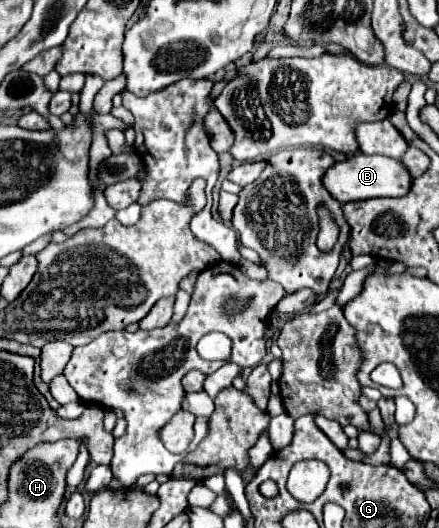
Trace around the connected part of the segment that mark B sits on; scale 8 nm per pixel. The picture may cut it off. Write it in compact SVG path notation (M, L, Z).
M354 154L352 158L346 158L342 162L336 162L328 172L324 186L338 198L338 202L346 204L352 200L366 200L366 198L398 198L410 192L412 176L408 168L394 158L388 156L366 156L366 154Z

